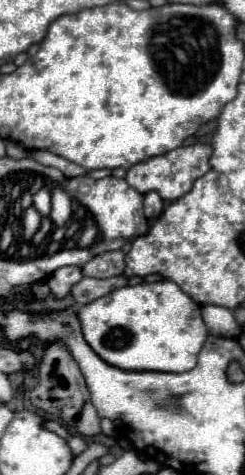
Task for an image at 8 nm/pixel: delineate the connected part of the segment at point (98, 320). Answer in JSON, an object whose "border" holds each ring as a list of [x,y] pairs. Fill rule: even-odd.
{"border":[[[171,280],[117,288],[117,292],[111,292],[101,300],[93,300],[81,306],[77,316],[81,320],[83,336],[93,352],[97,352],[97,356],[101,356],[107,364],[129,372],[187,372],[197,364],[197,354],[207,338],[201,306],[195,304],[185,292],[181,292],[181,288]]]}

